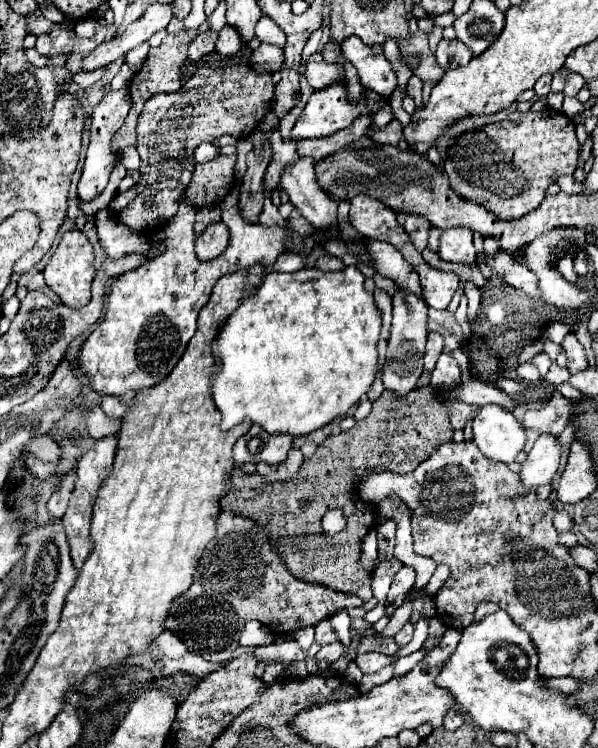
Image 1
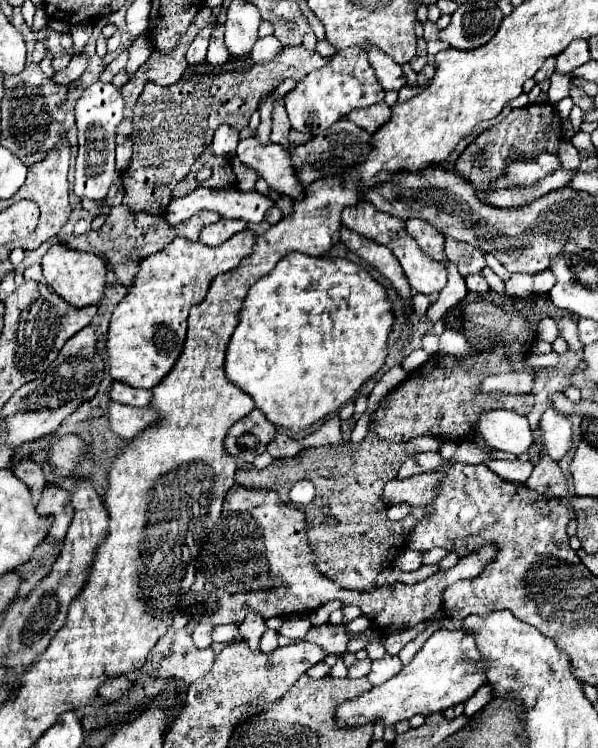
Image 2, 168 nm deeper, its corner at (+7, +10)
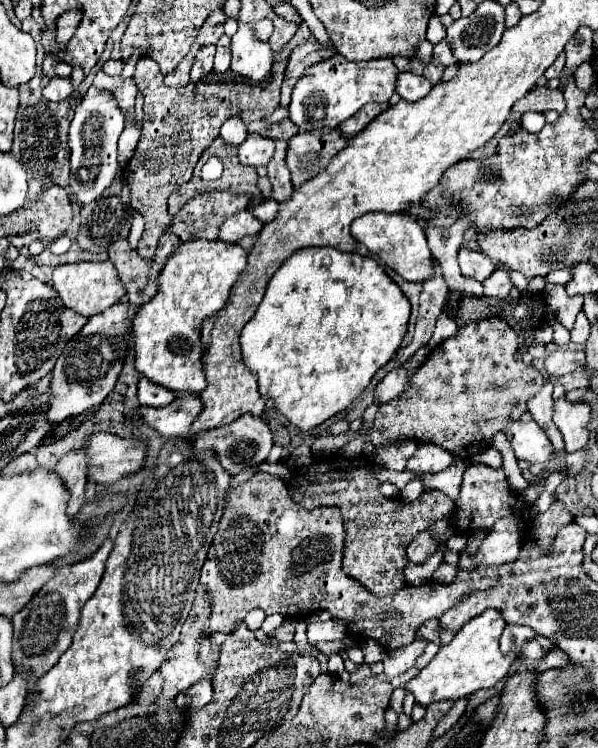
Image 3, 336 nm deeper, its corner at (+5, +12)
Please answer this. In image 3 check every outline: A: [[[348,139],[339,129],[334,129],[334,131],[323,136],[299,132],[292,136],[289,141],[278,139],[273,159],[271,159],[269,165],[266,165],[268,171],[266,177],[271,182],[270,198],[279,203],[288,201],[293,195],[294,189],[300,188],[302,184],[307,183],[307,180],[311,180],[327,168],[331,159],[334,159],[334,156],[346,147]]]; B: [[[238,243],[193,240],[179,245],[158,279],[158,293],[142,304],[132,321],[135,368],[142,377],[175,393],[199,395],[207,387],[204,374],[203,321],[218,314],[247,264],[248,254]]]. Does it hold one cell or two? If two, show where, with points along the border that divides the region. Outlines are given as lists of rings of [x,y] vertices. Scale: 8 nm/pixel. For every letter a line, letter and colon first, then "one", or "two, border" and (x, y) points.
A: two, border (287, 141), (284, 162), (294, 188)
B: one

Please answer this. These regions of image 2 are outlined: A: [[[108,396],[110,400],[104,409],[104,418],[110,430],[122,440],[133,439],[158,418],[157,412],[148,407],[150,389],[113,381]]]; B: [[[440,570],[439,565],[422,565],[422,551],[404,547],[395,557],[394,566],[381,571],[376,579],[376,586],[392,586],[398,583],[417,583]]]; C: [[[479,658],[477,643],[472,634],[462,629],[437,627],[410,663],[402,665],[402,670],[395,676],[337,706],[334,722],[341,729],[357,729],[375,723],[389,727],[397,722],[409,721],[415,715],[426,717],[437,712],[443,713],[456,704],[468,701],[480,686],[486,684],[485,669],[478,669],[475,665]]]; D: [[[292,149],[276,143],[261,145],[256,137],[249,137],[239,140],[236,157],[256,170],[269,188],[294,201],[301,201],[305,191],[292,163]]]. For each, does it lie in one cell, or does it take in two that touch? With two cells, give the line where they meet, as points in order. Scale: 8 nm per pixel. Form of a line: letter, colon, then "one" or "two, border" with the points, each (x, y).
A: two, border (110, 399), (129, 405), (147, 407)
B: two, border (421, 565), (411, 571), (393, 566)
C: one
D: one

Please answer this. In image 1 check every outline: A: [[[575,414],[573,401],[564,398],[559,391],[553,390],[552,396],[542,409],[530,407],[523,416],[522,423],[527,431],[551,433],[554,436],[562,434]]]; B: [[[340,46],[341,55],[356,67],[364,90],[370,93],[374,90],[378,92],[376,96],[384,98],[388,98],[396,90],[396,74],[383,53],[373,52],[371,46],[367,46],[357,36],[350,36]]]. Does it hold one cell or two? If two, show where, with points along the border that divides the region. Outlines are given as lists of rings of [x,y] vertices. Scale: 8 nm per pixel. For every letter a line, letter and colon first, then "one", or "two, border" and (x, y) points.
A: one
B: one

